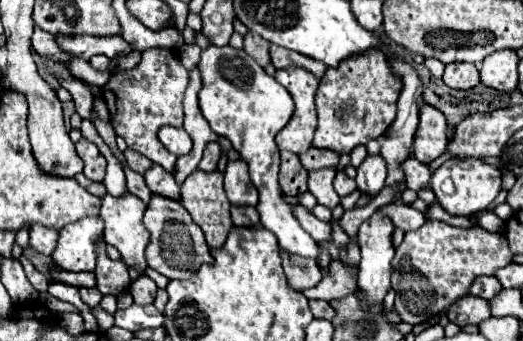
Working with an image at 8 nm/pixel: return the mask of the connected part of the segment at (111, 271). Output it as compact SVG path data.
M100 238L100 242L96 244L96 288L102 294L112 294L118 296L122 292L128 290L130 284L130 276L128 276L128 268L122 260L110 260L106 254L106 242Z

